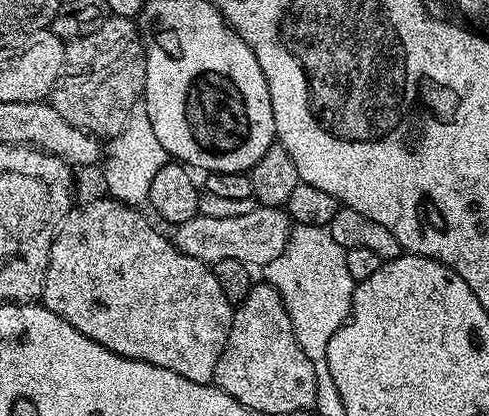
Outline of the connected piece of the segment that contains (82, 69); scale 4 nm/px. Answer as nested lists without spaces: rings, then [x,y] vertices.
[[[110,16],[90,34],[69,39],[65,48],[62,75],[49,101],[68,124],[99,140],[113,140],[146,89],[146,49],[139,27],[129,18]]]

